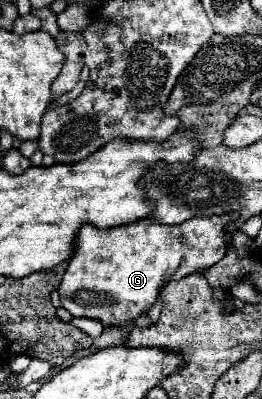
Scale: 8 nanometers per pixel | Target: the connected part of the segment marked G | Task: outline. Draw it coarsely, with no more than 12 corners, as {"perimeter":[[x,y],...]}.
{"perimeter":[[229,216],[87,228],[61,280],[73,316],[125,326],[215,266]]}

